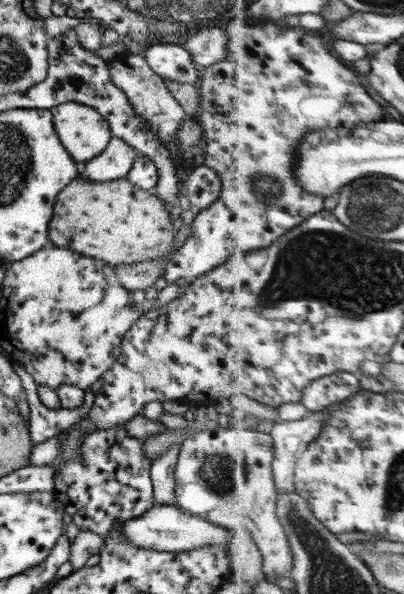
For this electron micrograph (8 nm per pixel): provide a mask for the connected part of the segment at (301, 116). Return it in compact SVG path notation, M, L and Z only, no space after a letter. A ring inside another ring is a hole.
M228 22L228 26L224 28L226 31L226 56L212 65L202 67L200 69L199 80L197 81L197 90L199 96L199 110L195 120L201 126L203 131L202 142L205 147L204 165L208 168L214 169L217 172L217 176L221 181L220 195L216 198L216 201L212 202L210 206L204 209L200 209L194 216L192 223L190 224L190 235L184 241L182 246L171 254L171 259L165 262L162 269L162 278L166 280L167 284L181 283L181 279L184 282L188 282L206 272L210 272L214 268L222 265L226 258L233 256L234 254L241 253L243 256L246 253L250 253L254 250L261 250L270 246L272 242L276 242L280 236L284 236L286 232L290 232L292 228L296 228L298 224L302 224L304 220L308 220L310 216L314 216L316 212L324 210L324 198L313 196L305 190L305 187L295 178L297 167L297 150L300 150L300 142L306 134L311 134L312 130L328 130L329 128L355 128L360 126L358 122L370 122L373 124L376 120L382 118L382 108L380 108L380 102L378 98L372 98L370 96L370 89L364 88L360 84L360 78L350 70L346 68L336 56L332 56L332 52L326 48L324 40L304 32L304 30L290 30L290 28L282 28L282 26L274 26L274 24L266 24L266 26L248 26L246 22Z

